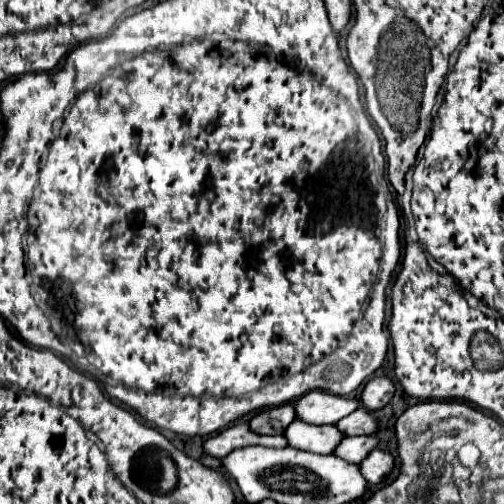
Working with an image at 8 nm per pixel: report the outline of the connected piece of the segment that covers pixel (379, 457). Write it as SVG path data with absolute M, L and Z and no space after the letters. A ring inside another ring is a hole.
M375 450L375 452L371 452L371 456L367 456L367 460L363 460L361 472L369 484L377 486L391 474L393 466L395 466L395 460L389 452Z

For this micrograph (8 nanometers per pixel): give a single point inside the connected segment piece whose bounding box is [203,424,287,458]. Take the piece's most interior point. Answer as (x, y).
(239, 435)

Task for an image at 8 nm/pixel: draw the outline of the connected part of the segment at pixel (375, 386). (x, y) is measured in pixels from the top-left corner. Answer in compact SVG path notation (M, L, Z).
M377 376L377 378L371 378L361 394L361 402L365 406L365 410L373 412L373 410L381 410L383 406L387 406L391 402L395 394L395 384L385 378L385 376Z

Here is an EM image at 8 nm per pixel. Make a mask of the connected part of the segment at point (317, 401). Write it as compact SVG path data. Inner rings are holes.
M313 390L295 402L299 420L307 424L337 424L359 408L359 400Z

